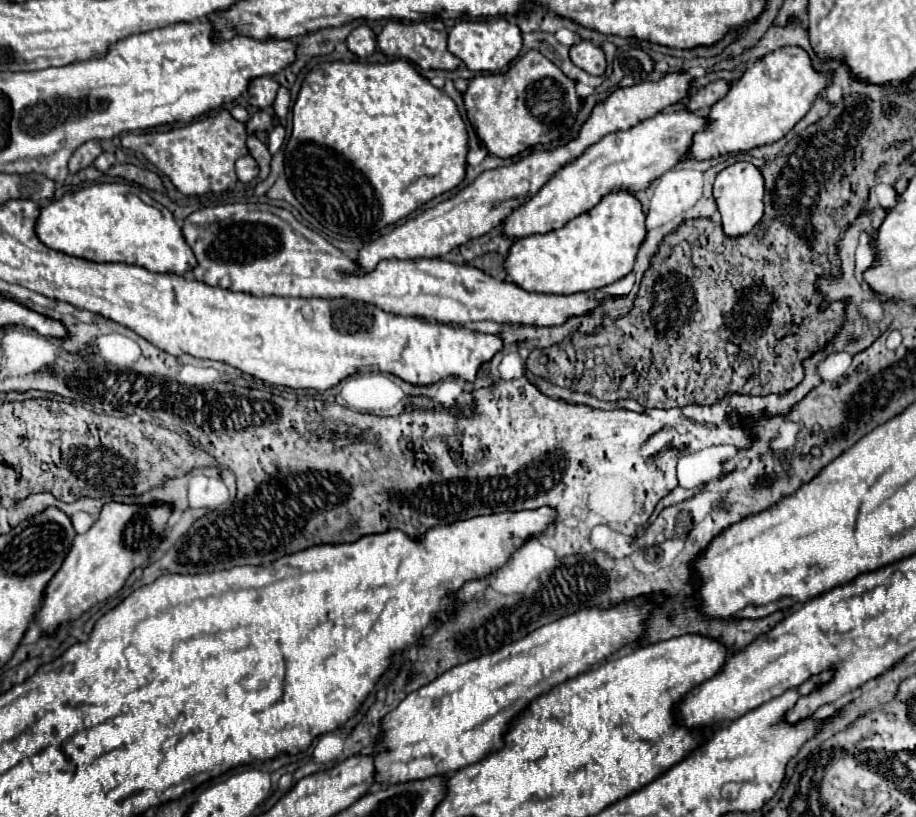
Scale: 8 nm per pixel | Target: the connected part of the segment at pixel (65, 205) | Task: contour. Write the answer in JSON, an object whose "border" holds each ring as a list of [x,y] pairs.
{"border":[[[96,183],[82,187],[72,193],[64,193],[60,199],[52,199],[48,205],[40,205],[40,215],[36,219],[34,231],[38,239],[56,251],[84,257],[100,263],[130,263],[140,265],[154,273],[176,273],[184,275],[196,265],[192,249],[188,249],[184,237],[180,237],[180,227],[176,225],[172,213],[164,209],[164,213],[156,207],[146,205],[138,195],[130,191],[124,183]]]}

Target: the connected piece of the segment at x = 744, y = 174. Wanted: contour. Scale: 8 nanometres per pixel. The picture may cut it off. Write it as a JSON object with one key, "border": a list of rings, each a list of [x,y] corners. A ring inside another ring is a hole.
{"border":[[[736,161],[732,165],[728,165],[726,169],[722,169],[716,175],[716,183],[714,183],[714,199],[722,217],[722,227],[726,235],[744,235],[750,233],[758,223],[760,217],[764,213],[764,177],[760,173],[760,169],[748,161]]]}

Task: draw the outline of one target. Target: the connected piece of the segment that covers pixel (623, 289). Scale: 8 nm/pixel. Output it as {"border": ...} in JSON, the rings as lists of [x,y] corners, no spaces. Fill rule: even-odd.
{"border":[[[630,273],[630,275],[618,279],[616,283],[608,285],[608,287],[606,287],[606,295],[608,295],[608,297],[614,297],[614,295],[626,295],[626,293],[630,293],[632,283],[634,283],[634,275]]]}

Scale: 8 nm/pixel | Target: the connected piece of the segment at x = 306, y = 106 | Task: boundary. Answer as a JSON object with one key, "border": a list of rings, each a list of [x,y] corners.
{"border":[[[396,59],[392,63],[362,63],[362,61],[332,61],[324,63],[322,69],[312,69],[300,87],[300,93],[296,97],[296,103],[292,107],[292,135],[286,143],[284,151],[284,165],[286,165],[286,177],[290,183],[290,189],[294,197],[304,205],[304,209],[318,219],[326,229],[340,233],[350,239],[372,239],[374,233],[378,233],[382,227],[396,223],[398,219],[408,217],[416,207],[430,201],[436,195],[442,195],[444,191],[454,189],[466,175],[466,153],[468,153],[468,135],[466,125],[454,105],[454,101],[436,89],[428,79],[424,79],[408,61]]]}

